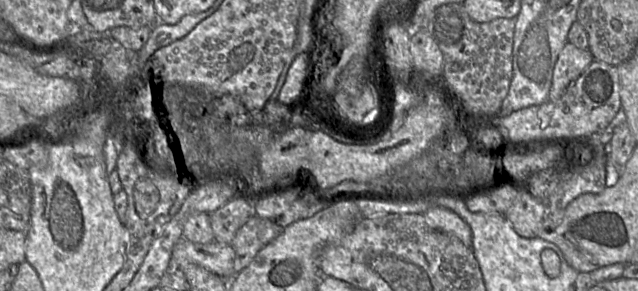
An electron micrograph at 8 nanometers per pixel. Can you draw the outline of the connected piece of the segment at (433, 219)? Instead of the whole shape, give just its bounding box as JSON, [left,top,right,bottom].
[423,207,472,248]

